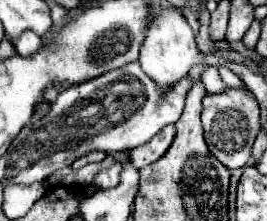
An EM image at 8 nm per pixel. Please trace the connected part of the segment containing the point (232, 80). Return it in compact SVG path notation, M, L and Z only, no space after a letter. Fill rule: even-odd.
M219 66L217 70L219 70L220 76L227 86L231 88L246 89L242 80L228 68Z

